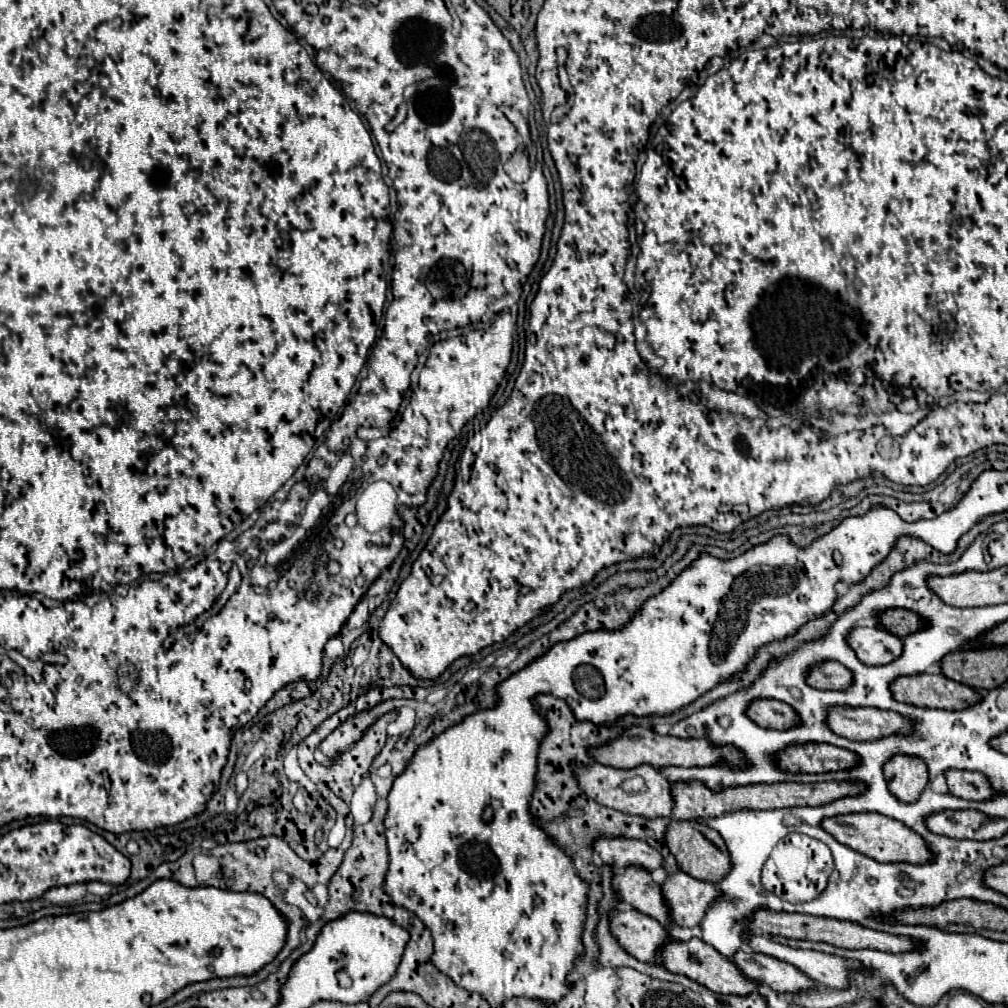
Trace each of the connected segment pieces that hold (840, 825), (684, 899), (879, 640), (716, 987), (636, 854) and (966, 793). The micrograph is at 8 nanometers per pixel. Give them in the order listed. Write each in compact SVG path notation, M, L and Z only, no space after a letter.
M847 814L847 816L833 816L823 820L823 828L841 844L877 860L877 862L909 862L909 864L927 864L935 856L929 850L927 842L907 828L903 822L887 818L883 814Z
M679 870L675 876L667 876L663 896L667 896L667 904L671 904L675 924L681 928L693 928L701 924L707 908L721 896L721 890L713 882L695 880Z
M855 628L849 636L851 648L867 666L885 666L903 652L903 642L883 628Z
M693 938L689 942L681 942L681 940L675 940L675 944L667 944L667 948L663 948L661 952L661 958L663 958L663 966L669 970L669 972L675 972L675 974L683 974L699 984L703 984L705 988L717 992L717 994L735 994L735 996L747 996L751 994L759 982L747 978L737 966L733 960L727 960L725 956L721 956L719 952L715 952L715 948L707 948L707 944L703 944L703 940L699 938Z
M599 838L595 840L595 852L601 860L613 866L613 872L619 874L627 866L639 866L645 870L657 870L663 866L663 856L643 840L627 838Z
M949 770L945 774L945 778L947 778L947 784L949 784L949 792L959 796L959 798L983 802L983 800L991 800L991 798L997 796L995 788L987 780L987 776L981 774L981 772Z

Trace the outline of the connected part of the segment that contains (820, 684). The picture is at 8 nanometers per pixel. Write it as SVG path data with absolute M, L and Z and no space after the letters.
M827 662L811 672L807 684L817 690L847 690L853 684L853 674L839 662Z

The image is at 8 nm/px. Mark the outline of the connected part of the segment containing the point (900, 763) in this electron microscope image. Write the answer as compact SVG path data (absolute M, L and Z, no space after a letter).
M895 756L885 764L883 770L889 792L905 804L917 802L929 780L927 766L919 758L911 760L909 756Z

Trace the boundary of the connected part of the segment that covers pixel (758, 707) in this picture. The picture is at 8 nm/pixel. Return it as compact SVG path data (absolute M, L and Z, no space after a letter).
M755 700L747 714L755 724L773 730L787 730L801 724L797 712L779 700Z

